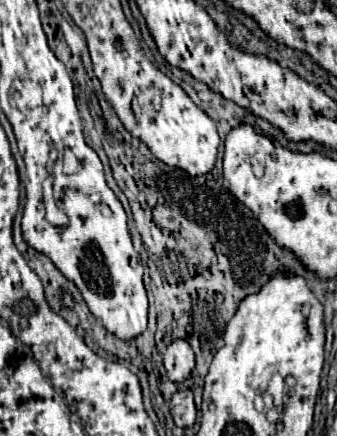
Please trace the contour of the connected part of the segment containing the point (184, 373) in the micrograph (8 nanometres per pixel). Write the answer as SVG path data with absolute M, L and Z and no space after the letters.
M175 340L167 346L163 362L165 362L169 380L185 382L189 378L191 370L195 368L195 354L185 340Z

